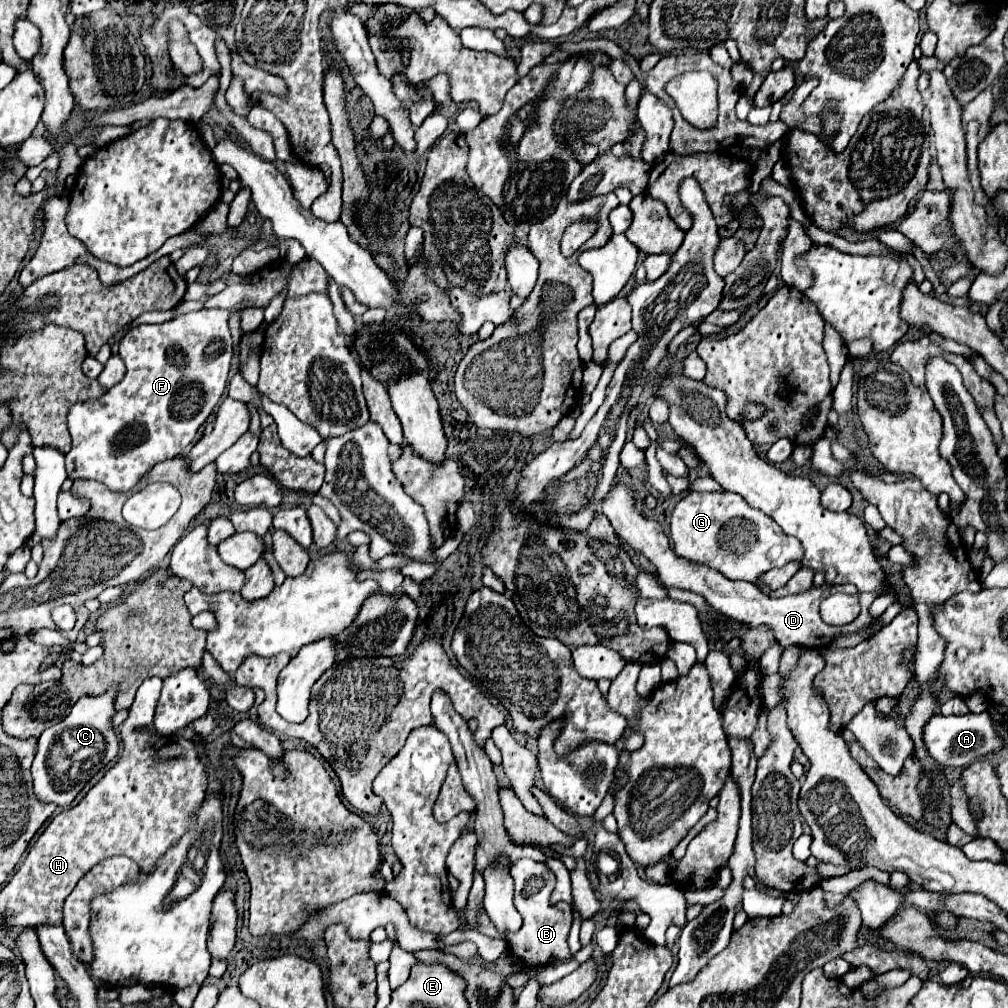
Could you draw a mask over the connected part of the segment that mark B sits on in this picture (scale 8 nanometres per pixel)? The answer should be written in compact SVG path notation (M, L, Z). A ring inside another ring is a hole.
M521 858L511 864L511 876L515 880L515 908L523 916L523 926L515 932L515 936L503 936L496 930L484 908L481 908L477 910L477 932L489 938L503 938L507 942L507 952L515 956L517 964L521 964L523 968L545 966L555 960L569 962L573 956L567 946L567 936L573 924L573 910L565 902L551 904L549 898L555 888L555 874L545 864L539 864L529 858Z

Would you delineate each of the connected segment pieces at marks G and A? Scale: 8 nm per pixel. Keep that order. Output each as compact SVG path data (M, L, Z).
M691 492L685 496L673 510L671 538L677 556L715 568L729 580L745 580L751 584L757 584L771 568L799 562L803 554L797 538L787 536L773 518L747 506L747 502L733 492Z
M967 712L961 716L935 714L933 720L929 720L925 726L925 746L929 754L937 758L937 762L941 762L943 766L965 766L965 764L971 764L973 760L987 758L989 754L1003 750L1005 742L995 732L995 720L991 718L989 712L983 712L983 714Z

